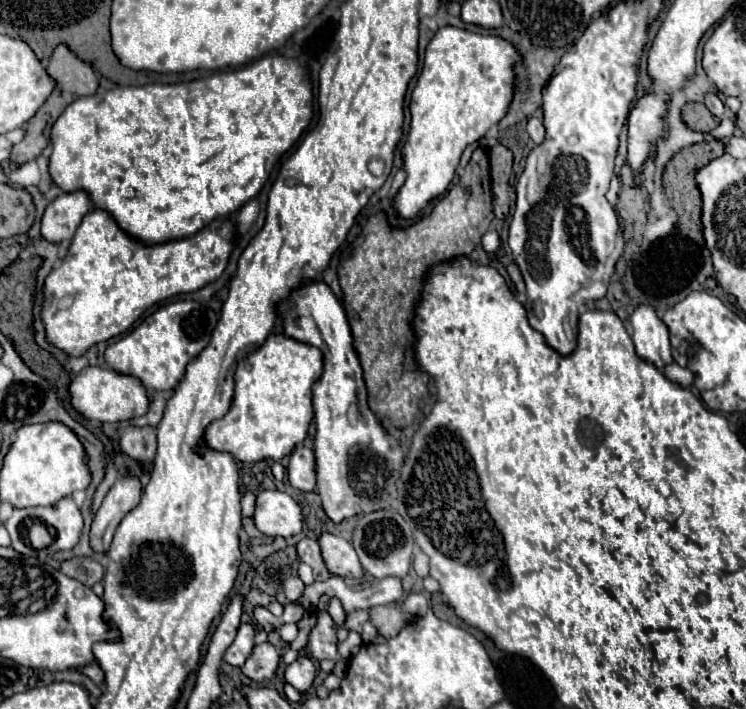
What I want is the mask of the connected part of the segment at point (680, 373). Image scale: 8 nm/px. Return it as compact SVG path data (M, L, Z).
M672 362L668 368L664 368L664 376L682 388L690 388L694 384L692 372L688 372L688 368L680 368L676 362Z

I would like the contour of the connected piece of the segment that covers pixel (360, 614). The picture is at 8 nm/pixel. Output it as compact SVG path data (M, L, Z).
M354 610L354 612L350 612L350 616L346 618L346 628L360 632L360 630L362 630L362 624L364 624L366 620L368 620L368 610Z

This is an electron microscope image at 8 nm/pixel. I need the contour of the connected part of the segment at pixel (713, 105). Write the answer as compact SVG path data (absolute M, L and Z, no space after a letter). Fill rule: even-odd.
M710 94L708 98L706 98L706 108L716 116L716 118L724 118L724 110L726 110L726 106L724 106L724 102L716 96L716 94Z

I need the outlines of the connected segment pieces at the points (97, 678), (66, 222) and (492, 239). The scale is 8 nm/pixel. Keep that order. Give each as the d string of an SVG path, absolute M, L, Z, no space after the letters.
M88 664L88 666L84 666L84 668L80 668L94 684L98 684L100 688L104 688L104 670L100 668L100 664Z
M84 190L58 196L48 204L42 216L42 236L50 242L62 242L66 238L72 238L90 206L92 200Z
M490 230L490 232L486 232L486 234L484 234L484 238L482 238L482 248L486 250L486 254L488 254L490 258L496 258L498 246L500 246L500 240L498 240L498 234L496 234L496 230Z

